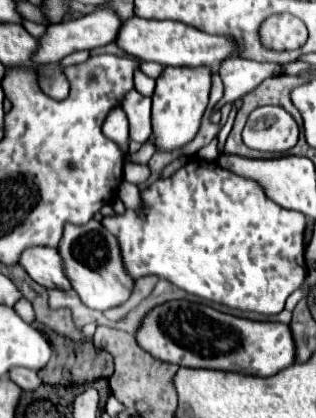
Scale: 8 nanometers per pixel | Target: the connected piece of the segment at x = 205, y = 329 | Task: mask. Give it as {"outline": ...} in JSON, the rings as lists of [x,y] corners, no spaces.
{"outline":[[[169,301],[161,307],[155,307],[143,321],[143,327],[137,331],[135,339],[149,351],[153,357],[175,363],[181,367],[193,367],[193,369],[217,369],[217,371],[233,371],[241,375],[257,375],[257,377],[271,377],[279,371],[291,367],[295,363],[295,339],[291,333],[291,327],[285,323],[273,323],[273,321],[249,321],[241,317],[233,317],[221,311],[215,311],[213,307],[201,305],[201,303],[189,303],[189,301]]]}

